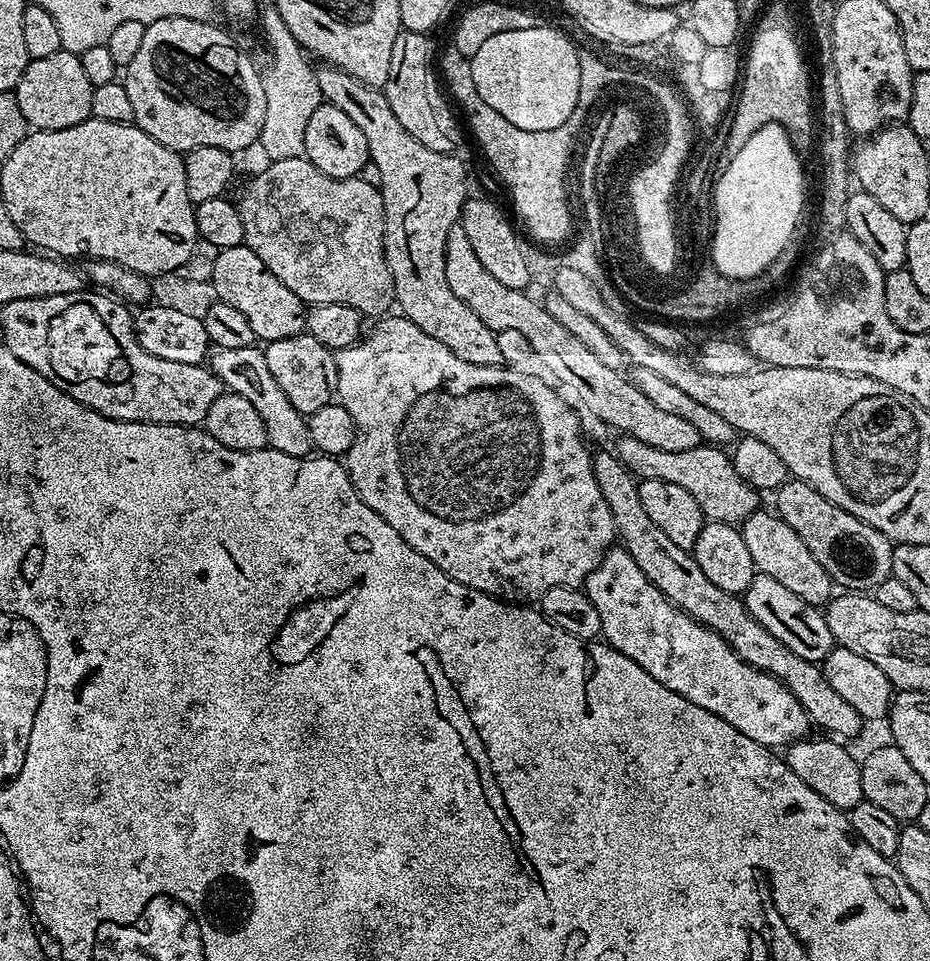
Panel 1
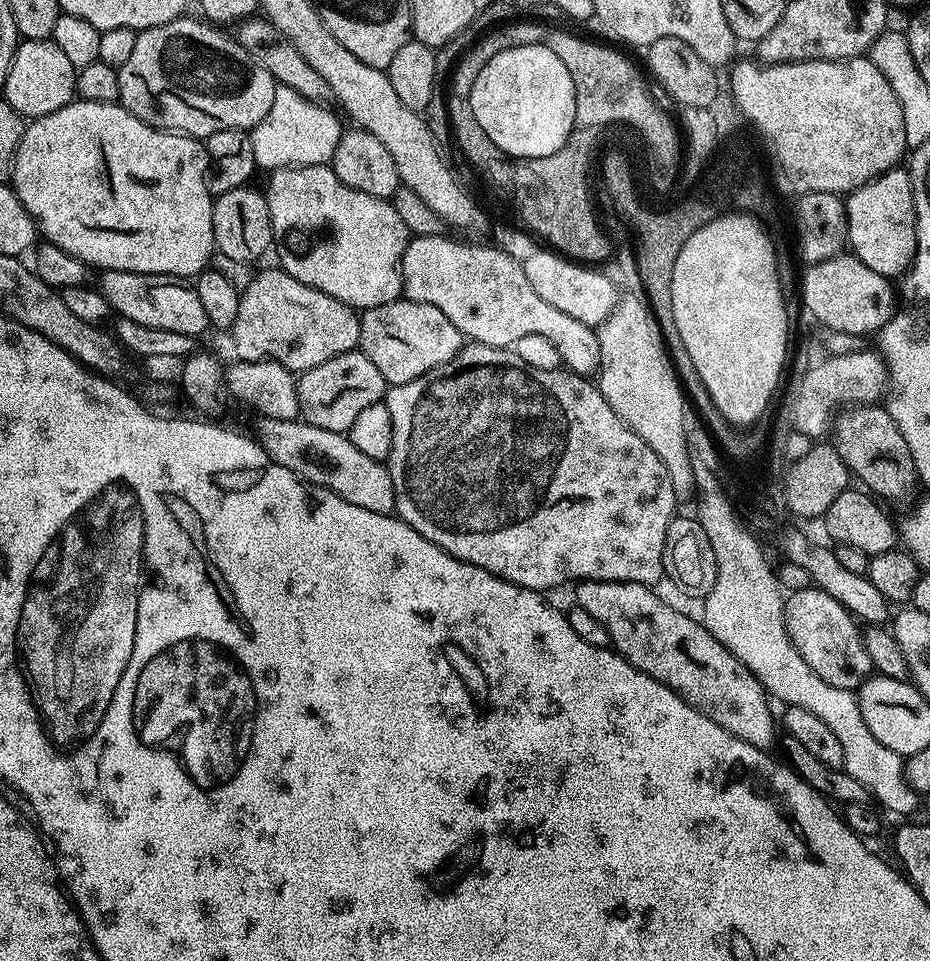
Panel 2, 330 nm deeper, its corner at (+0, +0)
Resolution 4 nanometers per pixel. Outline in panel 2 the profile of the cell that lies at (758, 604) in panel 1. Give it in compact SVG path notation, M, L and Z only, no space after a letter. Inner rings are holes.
M809 586L797 592L788 592L784 601L784 621L790 642L798 654L802 654L810 670L814 670L818 678L830 682L830 686L859 689L873 671L872 659L852 613L821 588Z

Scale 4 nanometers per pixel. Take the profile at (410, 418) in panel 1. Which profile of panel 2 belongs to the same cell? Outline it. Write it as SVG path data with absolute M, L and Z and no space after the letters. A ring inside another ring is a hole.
M468 342L458 354L454 354L454 358L450 358L450 362L439 364L437 368L414 378L414 382L391 385L386 392L386 403L394 426L394 442L386 463L396 495L395 515L418 530L422 538L438 545L443 552L484 568L511 584L533 590L556 588L559 584L571 585L581 580L617 580L656 586L659 580L665 579L666 530L678 512L670 474L666 474L666 466L662 466L658 454L654 454L654 450L650 450L650 446L646 446L646 442L642 442L642 438L638 438L638 434L634 434L634 430L630 430L630 426L626 426L622 418L610 410L610 402L606 402L599 387L589 377L560 368L538 370L538 366L526 366L526 362L522 362L511 348Z

